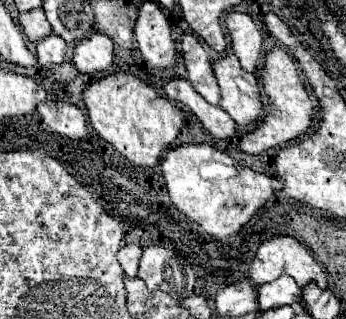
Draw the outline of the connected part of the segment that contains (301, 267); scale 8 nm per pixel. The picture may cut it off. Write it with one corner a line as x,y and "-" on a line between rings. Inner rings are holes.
276,236
276,238
270,238
264,244
260,244
260,248
256,250
256,256
254,256
252,264
250,264
250,280
256,286
272,282
280,274
292,276
300,288
304,288
308,282
316,282
320,288
326,288
326,274
324,274
324,270
312,258
312,254
292,236

